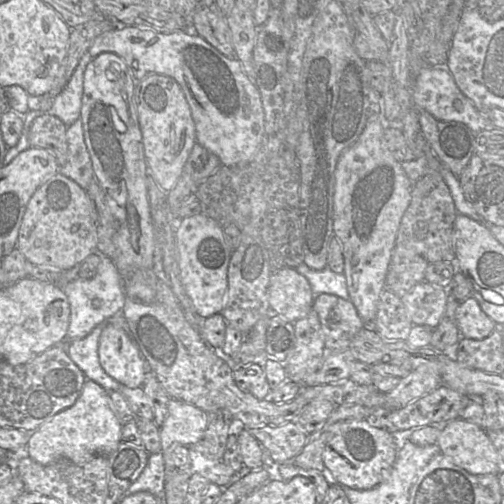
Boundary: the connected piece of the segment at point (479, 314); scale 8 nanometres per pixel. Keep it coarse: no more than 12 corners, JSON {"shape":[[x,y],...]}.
{"shape":[[473,298],[460,303],[462,338],[485,339],[497,326]]}

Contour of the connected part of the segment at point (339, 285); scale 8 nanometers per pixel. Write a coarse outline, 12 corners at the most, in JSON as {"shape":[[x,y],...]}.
{"shape":[[302,263],[297,271],[315,295],[351,301],[344,274]]}

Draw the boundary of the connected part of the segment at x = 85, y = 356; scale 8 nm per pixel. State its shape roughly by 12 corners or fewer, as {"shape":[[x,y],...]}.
{"shape":[[122,312],[96,326],[86,337],[66,340],[69,358],[107,392],[122,384],[99,363],[102,330],[113,325],[130,336]]}

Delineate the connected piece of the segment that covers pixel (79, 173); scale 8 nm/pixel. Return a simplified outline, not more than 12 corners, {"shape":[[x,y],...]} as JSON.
{"shape":[[80,119],[67,127],[58,173],[87,190],[94,173]]}

